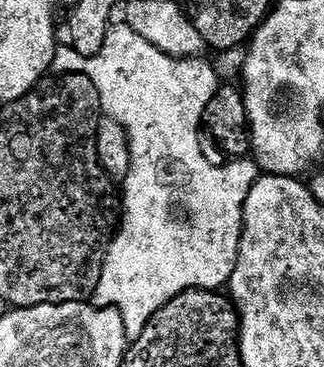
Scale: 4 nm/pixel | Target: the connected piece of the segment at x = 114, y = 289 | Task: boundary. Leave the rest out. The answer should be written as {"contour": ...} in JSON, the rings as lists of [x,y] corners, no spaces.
{"contour":[[[121,22],[116,26],[110,27],[107,34],[107,42],[103,42],[103,50],[99,50],[99,54],[94,56],[84,56],[68,46],[58,47],[53,59],[52,71],[57,74],[81,72],[87,78],[91,78],[91,82],[95,82],[95,90],[99,90],[102,113],[106,117],[114,119],[115,122],[119,122],[120,126],[123,126],[127,132],[127,138],[130,142],[130,174],[123,181],[123,219],[120,221],[119,227],[116,229],[112,239],[112,244],[105,254],[105,265],[101,271],[99,286],[91,300],[98,308],[114,308],[123,318],[125,335],[129,337],[130,341],[134,341],[139,338],[139,334],[143,334],[143,330],[151,317],[160,308],[167,306],[167,302],[171,302],[179,294],[190,292],[193,288],[221,290],[228,285],[231,274],[235,270],[235,262],[239,254],[239,246],[241,245],[243,210],[247,202],[247,194],[251,194],[251,186],[255,186],[259,169],[256,163],[253,162],[225,162],[229,164],[225,164],[220,168],[219,165],[212,164],[205,157],[204,150],[201,149],[201,136],[203,140],[201,119],[205,113],[207,102],[211,102],[211,98],[219,86],[217,71],[210,61],[205,61],[205,58],[178,58],[163,54],[163,50],[151,46],[151,42],[147,42],[147,38],[139,38],[139,34],[135,34],[135,30],[131,30],[128,24]]]}

